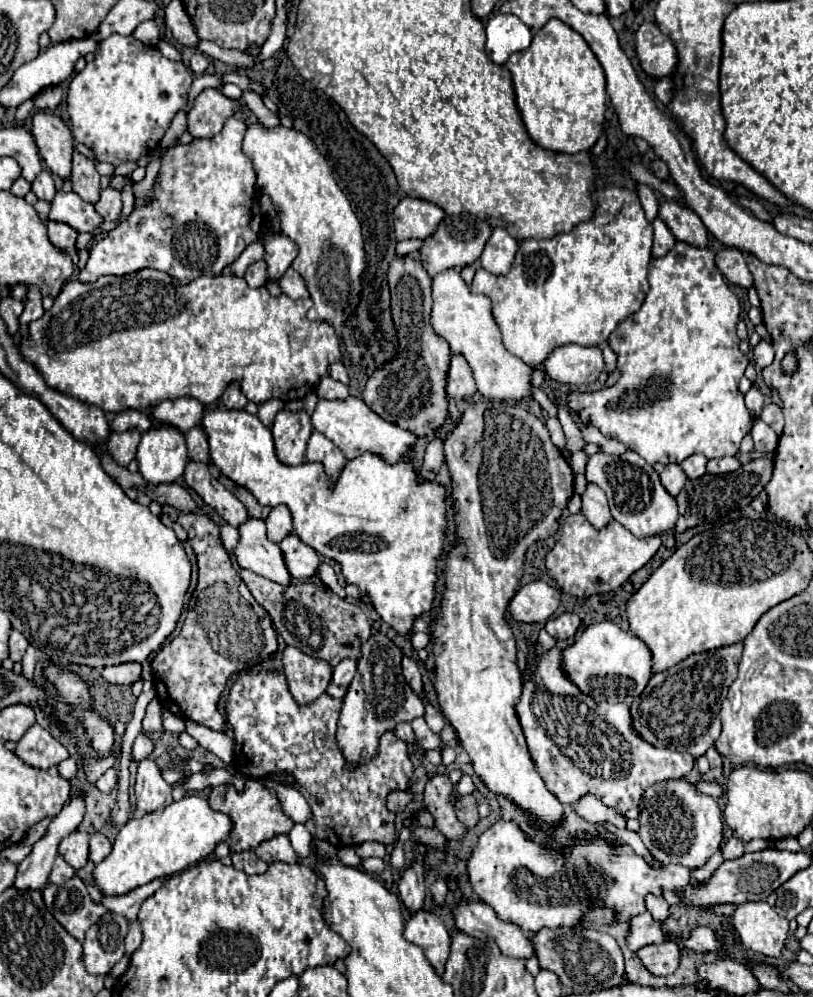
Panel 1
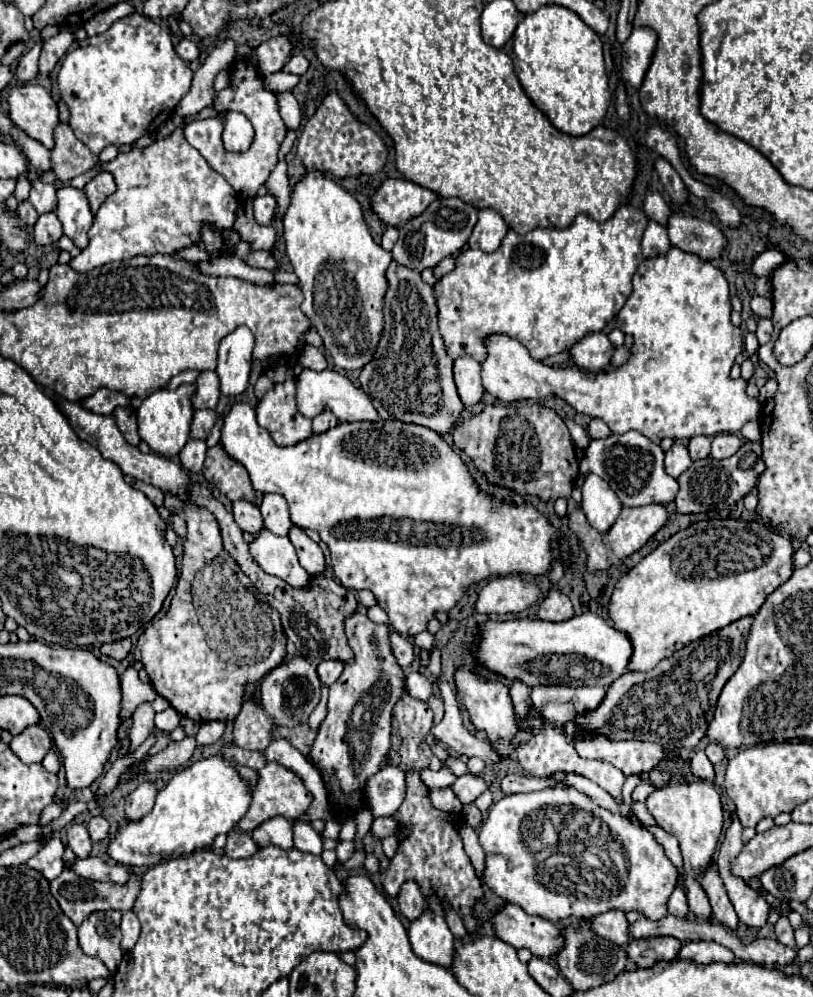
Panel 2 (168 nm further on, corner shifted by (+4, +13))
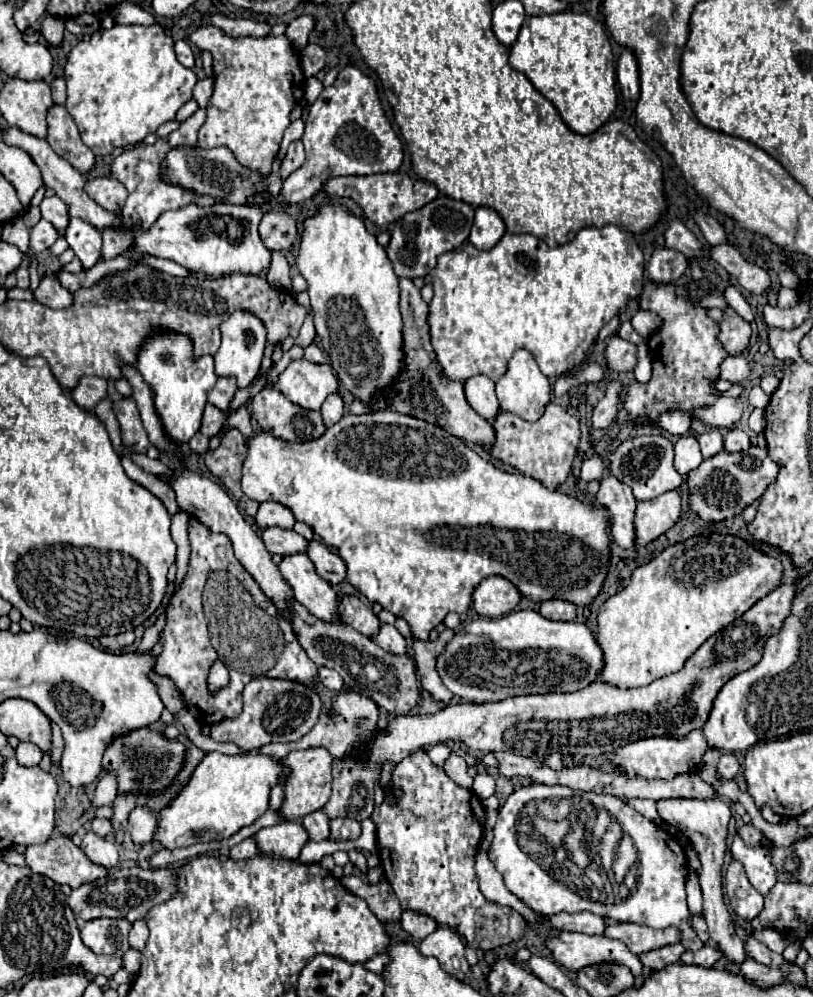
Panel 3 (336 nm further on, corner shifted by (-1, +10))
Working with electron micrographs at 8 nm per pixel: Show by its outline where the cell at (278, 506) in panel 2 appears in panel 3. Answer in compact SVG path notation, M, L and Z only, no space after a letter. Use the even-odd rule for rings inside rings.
M263 502L257 510L255 522L259 528L271 528L271 526L279 526L279 528L293 528L295 524L295 516L289 508L285 508L279 502Z

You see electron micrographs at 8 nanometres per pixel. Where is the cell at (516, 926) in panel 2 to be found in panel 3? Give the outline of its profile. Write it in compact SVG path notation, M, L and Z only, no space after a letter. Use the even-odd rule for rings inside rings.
M559 932L547 942L555 960L565 968L577 972L585 966L595 966L601 962L617 962L627 966L633 976L643 974L643 964L621 940L611 940L605 936L589 936L577 932Z

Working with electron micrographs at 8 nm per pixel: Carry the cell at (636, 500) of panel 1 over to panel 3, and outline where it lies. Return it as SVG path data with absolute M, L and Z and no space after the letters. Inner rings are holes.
M663 434L629 438L609 458L613 476L631 486L637 500L651 500L663 492L679 488L683 482L681 474L673 468L673 444Z

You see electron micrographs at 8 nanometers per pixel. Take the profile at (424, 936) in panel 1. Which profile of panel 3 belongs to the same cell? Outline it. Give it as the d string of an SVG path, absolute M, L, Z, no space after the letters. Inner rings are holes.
M439 926L433 934L429 934L421 946L421 956L435 956L441 968L457 980L463 980L469 972L469 964L465 960L465 942L463 938L451 930L449 926Z

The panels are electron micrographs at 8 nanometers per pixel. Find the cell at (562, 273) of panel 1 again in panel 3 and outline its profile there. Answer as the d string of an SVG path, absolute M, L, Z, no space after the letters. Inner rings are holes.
M603 226L601 230L599 228L583 228L571 242L567 242L563 246L555 246L555 248L549 248L543 240L539 240L539 238L535 238L531 234L509 234L509 232L491 250L477 250L473 244L465 242L461 248L441 254L441 258L437 258L437 266L433 270L429 270L429 274L425 276L425 282L433 286L433 300L429 302L429 316L427 316L433 352L435 352L437 360L439 360L439 364L443 368L445 378L457 380L461 384L465 384L471 376L477 376L477 374L485 374L493 382L497 382L497 378L501 378L501 374L505 374L509 358L519 348L525 348L525 350L529 350L533 354L537 366L541 368L541 372L547 378L559 378L559 376L563 376L565 372L573 370L575 366L579 366L585 360L585 356L587 356L589 348L593 346L599 330L617 312L625 310L629 300L633 300L633 298L637 298L641 294L643 278L645 278L645 260L643 260L643 254L641 254L641 250L639 250L639 246L635 242L635 236L631 232L623 232L617 226Z

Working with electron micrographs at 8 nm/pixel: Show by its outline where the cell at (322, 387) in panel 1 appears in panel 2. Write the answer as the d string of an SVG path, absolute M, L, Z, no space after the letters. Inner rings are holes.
M306 345L300 353L300 363L306 367L306 369L312 369L312 371L324 371L328 369L328 363L326 363L326 357L320 349L312 347L312 345Z

